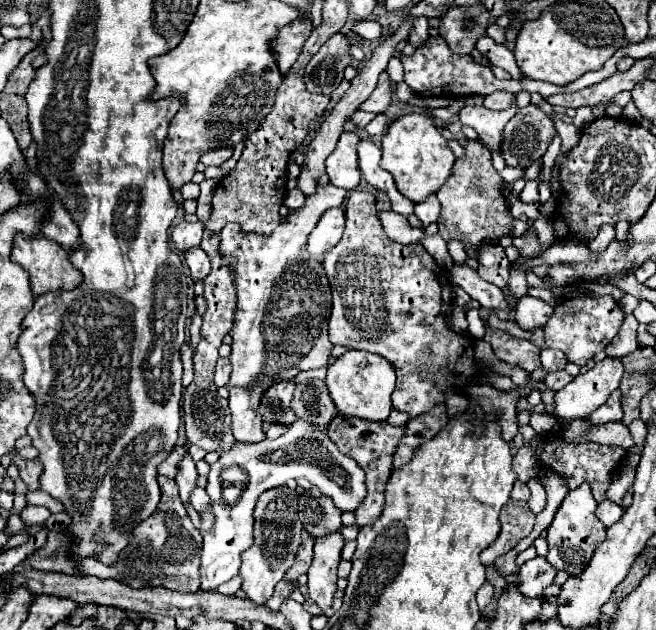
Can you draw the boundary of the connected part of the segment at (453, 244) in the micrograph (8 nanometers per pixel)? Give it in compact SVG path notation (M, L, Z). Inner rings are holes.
M451 240L447 246L449 246L449 254L451 254L455 266L463 266L465 264L465 248L461 244L457 244L457 240Z

